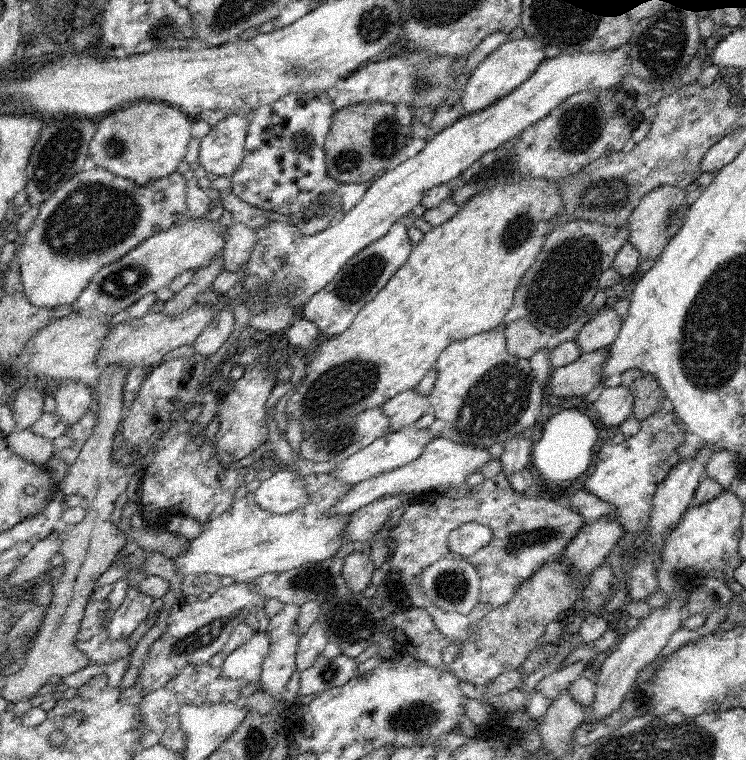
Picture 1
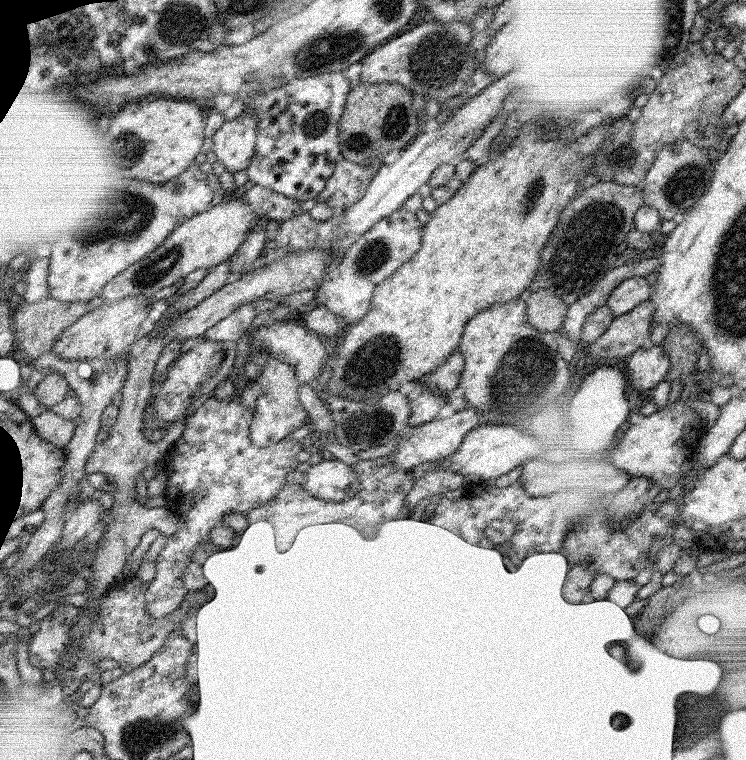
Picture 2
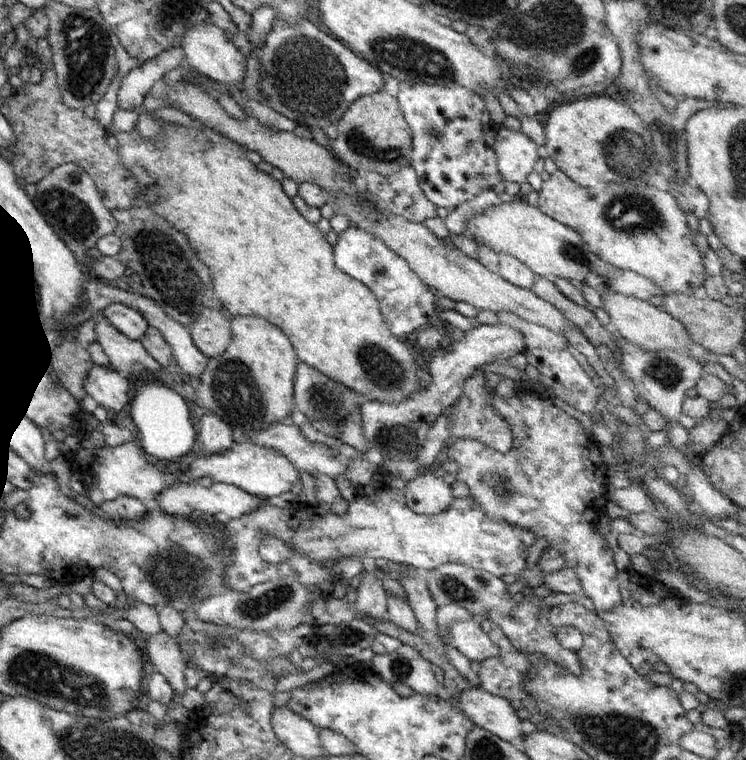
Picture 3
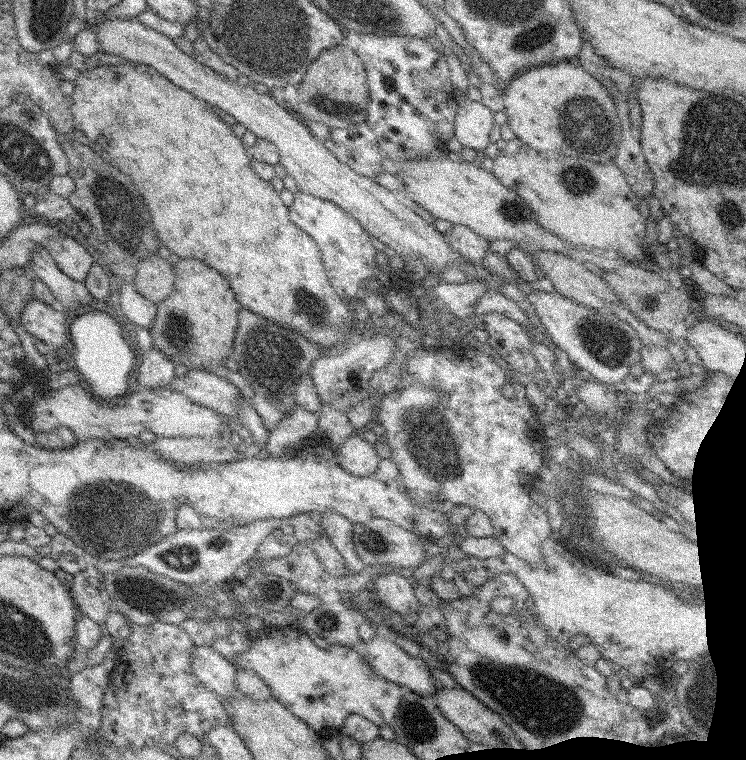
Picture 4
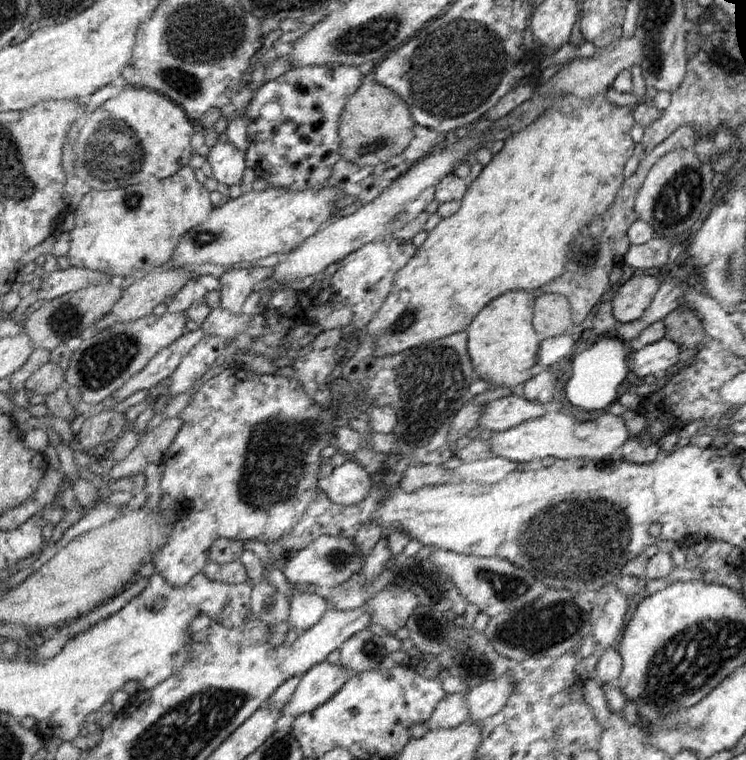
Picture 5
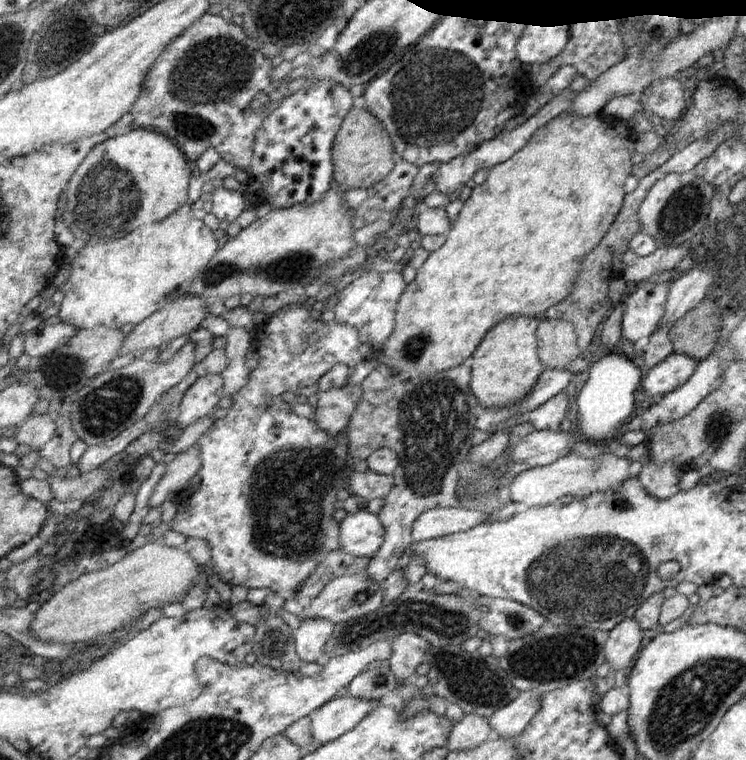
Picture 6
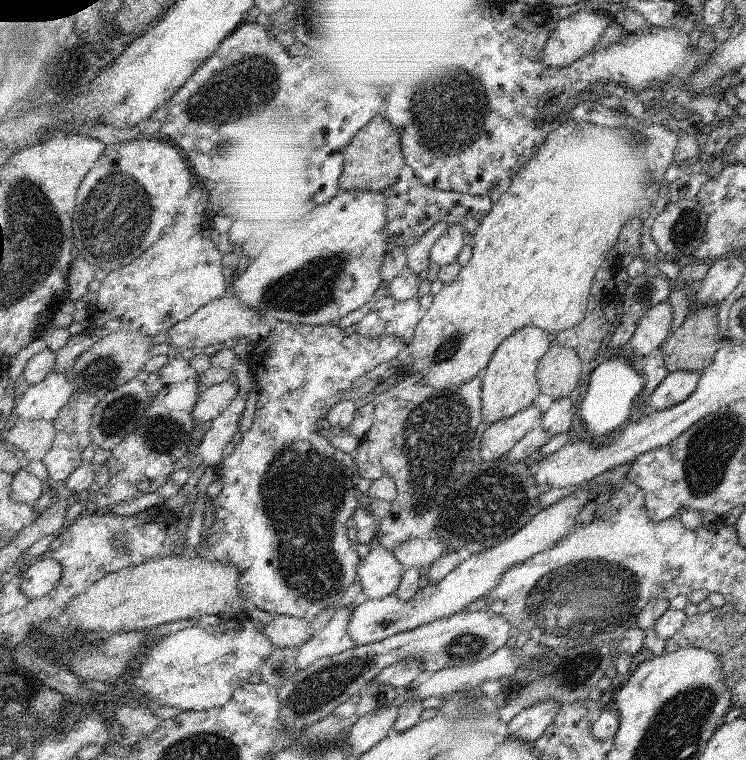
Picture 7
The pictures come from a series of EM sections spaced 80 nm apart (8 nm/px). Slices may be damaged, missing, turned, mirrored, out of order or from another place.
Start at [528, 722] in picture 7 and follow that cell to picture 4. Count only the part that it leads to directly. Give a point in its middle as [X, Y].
[216, 674]

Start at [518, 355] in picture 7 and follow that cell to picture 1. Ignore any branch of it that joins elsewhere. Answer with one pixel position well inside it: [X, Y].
[486, 396]

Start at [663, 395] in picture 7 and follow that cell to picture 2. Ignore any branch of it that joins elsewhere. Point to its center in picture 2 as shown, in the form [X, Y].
[648, 368]

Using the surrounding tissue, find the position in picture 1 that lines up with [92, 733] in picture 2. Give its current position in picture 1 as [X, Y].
[60, 733]

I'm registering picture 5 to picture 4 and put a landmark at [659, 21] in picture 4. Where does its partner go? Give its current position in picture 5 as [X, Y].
[41, 45]

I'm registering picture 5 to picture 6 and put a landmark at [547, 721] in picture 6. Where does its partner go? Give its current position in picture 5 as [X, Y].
[533, 693]

